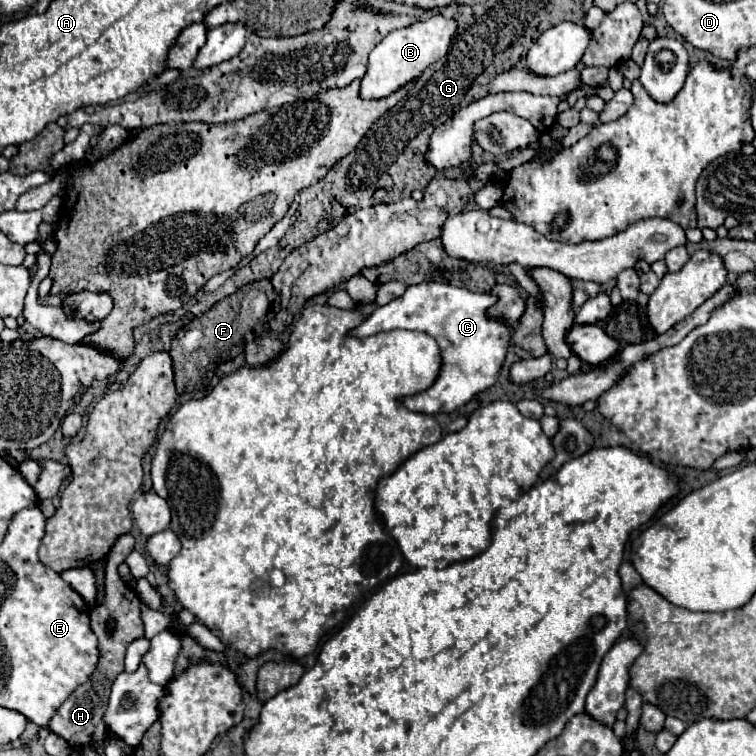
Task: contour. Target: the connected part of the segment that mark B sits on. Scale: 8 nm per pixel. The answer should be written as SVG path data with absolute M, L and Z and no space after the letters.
M434 15L428 21L418 21L410 27L404 27L404 29L398 29L398 31L392 31L390 35L386 35L370 53L368 71L362 77L362 85L360 85L360 95L364 99L382 99L382 97L394 93L396 89L404 87L408 81L420 77L424 69L428 69L442 55L446 55L452 39L456 35L456 29L458 29L456 19L444 17L444 15Z

